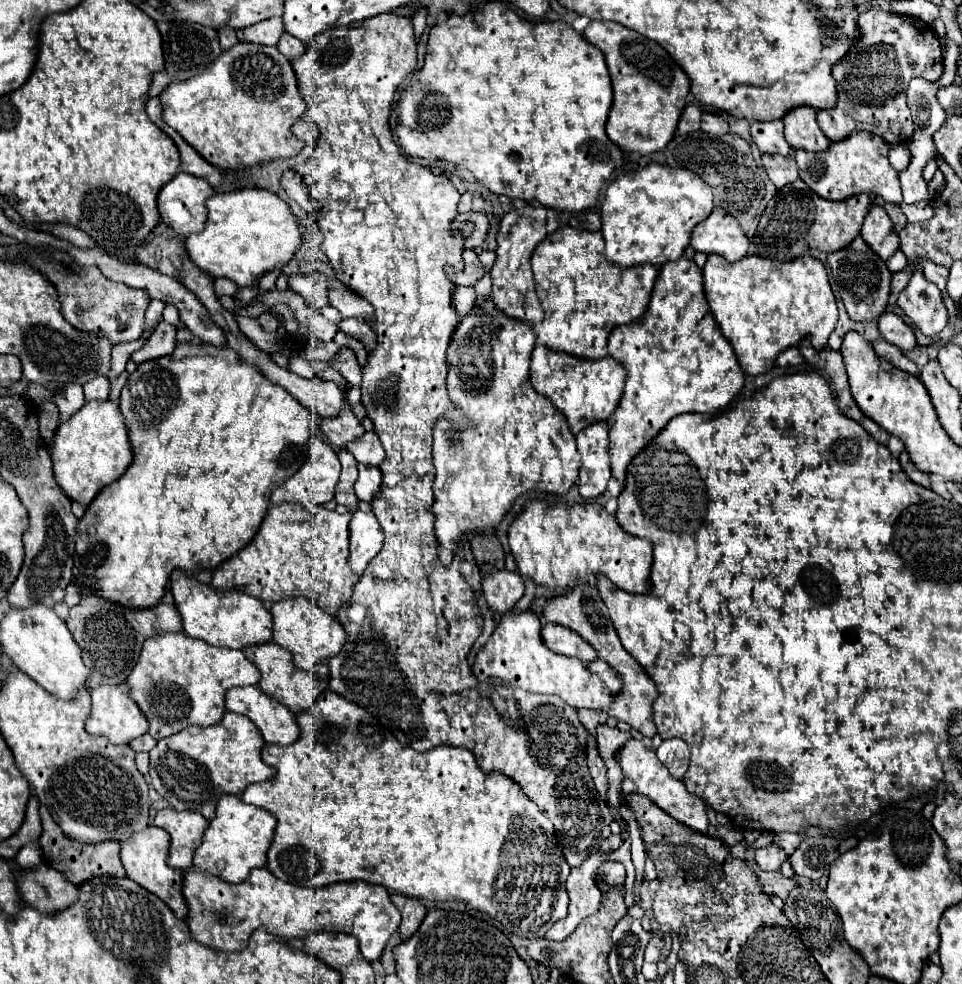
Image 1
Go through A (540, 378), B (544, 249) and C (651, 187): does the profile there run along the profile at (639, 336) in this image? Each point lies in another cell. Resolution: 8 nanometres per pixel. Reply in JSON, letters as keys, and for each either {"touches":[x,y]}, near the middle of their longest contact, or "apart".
{"A":{"touches":[624,382]},"B":{"touches":[635,319]},"C":{"touches":[671,261]}}

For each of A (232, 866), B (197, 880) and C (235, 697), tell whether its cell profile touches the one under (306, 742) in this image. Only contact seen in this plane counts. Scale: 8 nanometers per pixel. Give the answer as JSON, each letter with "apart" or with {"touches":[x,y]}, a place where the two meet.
{"A":{"touches":[274,828]},"B":{"touches":[325,885]},"C":{"touches":[289,743]}}

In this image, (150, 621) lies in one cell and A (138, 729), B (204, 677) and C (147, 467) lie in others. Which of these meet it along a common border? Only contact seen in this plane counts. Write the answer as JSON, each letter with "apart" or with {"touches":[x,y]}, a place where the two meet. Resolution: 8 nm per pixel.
{"A":{"touches":[107,684]},"B":{"touches":[142,646]},"C":{"touches":[118,602]}}

